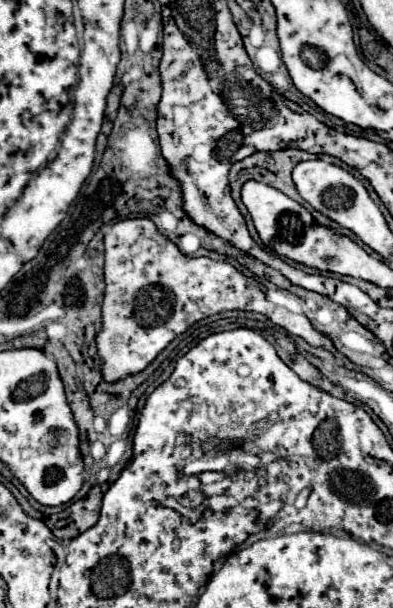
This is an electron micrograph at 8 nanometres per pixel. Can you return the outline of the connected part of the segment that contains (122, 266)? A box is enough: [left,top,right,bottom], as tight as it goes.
[96,217,344,381]

